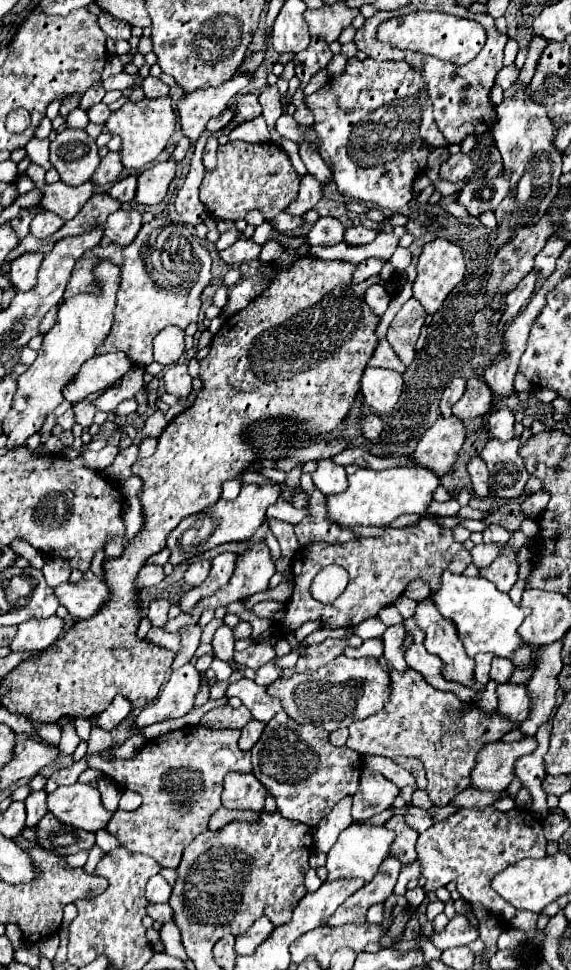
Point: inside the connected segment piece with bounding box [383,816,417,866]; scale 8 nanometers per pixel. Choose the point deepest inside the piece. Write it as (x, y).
(406, 837)

